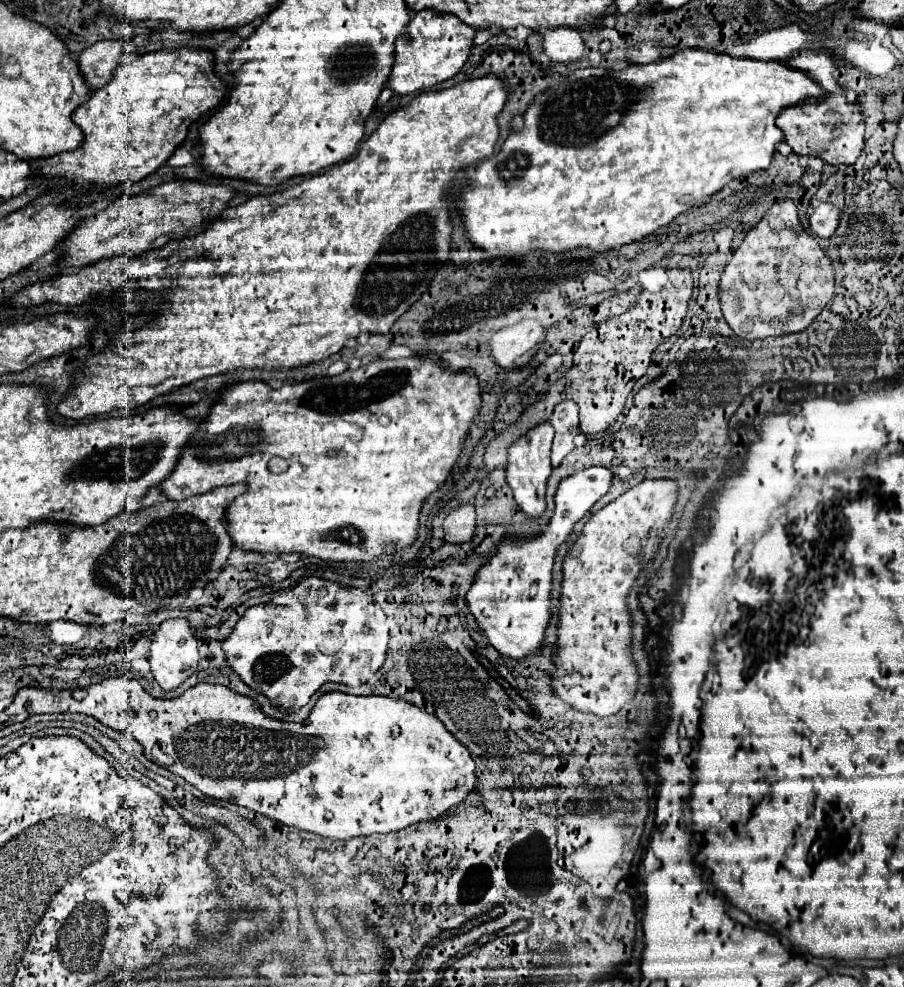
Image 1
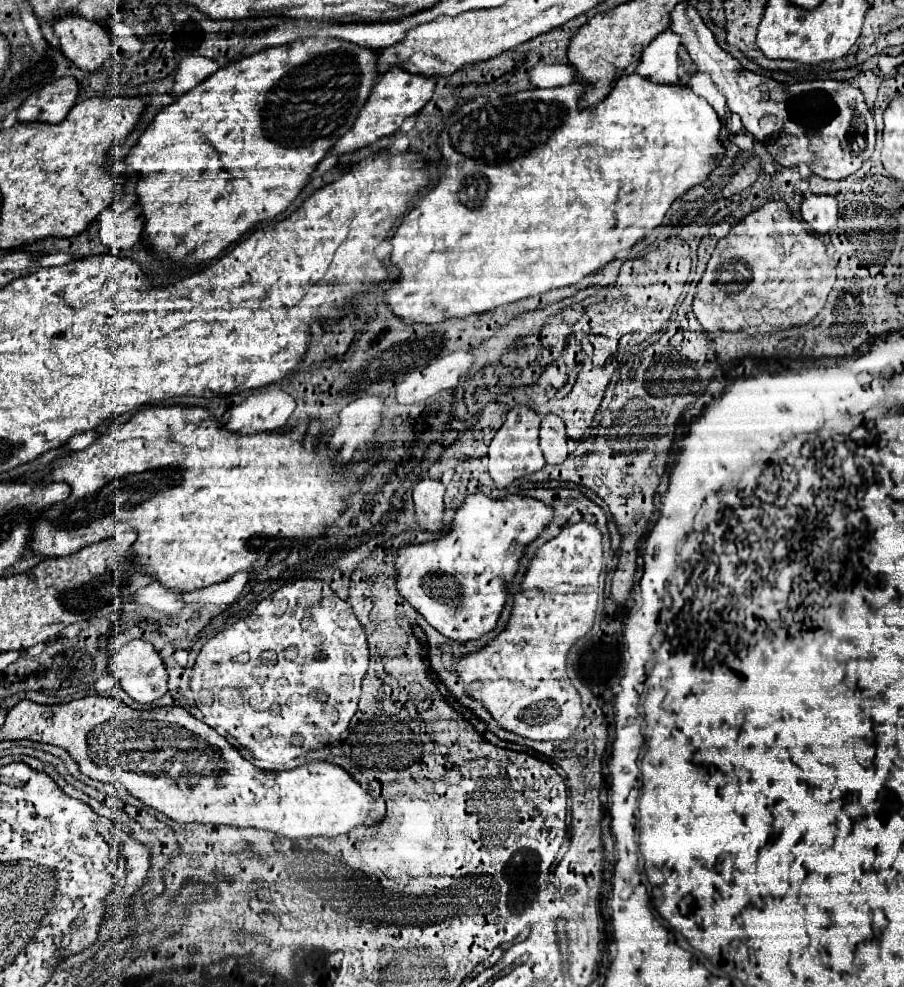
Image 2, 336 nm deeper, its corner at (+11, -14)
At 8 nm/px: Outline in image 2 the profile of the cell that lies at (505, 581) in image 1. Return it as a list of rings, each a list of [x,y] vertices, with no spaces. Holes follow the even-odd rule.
[[[482,493],[468,495],[462,507],[456,511],[448,535],[424,545],[406,545],[398,551],[398,591],[434,629],[452,641],[468,643],[472,639],[480,639],[482,635],[494,631],[496,621],[506,605],[508,593],[504,591],[508,589],[508,583],[514,581],[526,547],[540,537],[540,533],[550,525],[552,517],[552,505],[532,497],[506,495],[502,499],[490,499]]]

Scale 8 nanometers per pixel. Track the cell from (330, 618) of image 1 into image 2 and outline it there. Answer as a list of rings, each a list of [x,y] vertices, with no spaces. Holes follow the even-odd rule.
[[[305,576],[284,584],[284,587],[280,587],[268,599],[260,601],[258,607],[246,619],[240,619],[230,629],[226,629],[226,631],[218,633],[214,639],[210,639],[202,647],[202,651],[200,651],[198,659],[196,659],[194,675],[190,679],[190,689],[194,691],[194,703],[202,711],[206,723],[212,723],[212,721],[208,721],[208,715],[214,715],[214,719],[220,719],[220,721],[224,721],[228,725],[230,735],[236,737],[240,745],[248,747],[254,753],[256,759],[270,761],[270,763],[288,763],[288,761],[292,761],[292,759],[296,759],[300,755],[306,755],[312,749],[318,749],[322,745],[334,743],[340,737],[340,733],[344,733],[348,729],[350,719],[354,717],[354,713],[358,709],[360,685],[362,685],[362,679],[364,679],[364,675],[368,671],[368,663],[370,663],[370,655],[368,655],[366,633],[364,633],[360,621],[356,619],[356,615],[352,613],[350,603],[340,599],[324,581]]]

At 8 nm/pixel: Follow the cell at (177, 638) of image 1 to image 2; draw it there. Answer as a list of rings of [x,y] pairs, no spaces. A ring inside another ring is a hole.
[[[136,639],[130,641],[128,645],[124,645],[112,659],[108,665],[110,673],[120,681],[122,689],[138,703],[142,705],[150,705],[156,699],[160,699],[166,691],[168,691],[168,671],[166,665],[162,661],[162,657],[158,655],[158,651],[152,647],[152,643]]]

